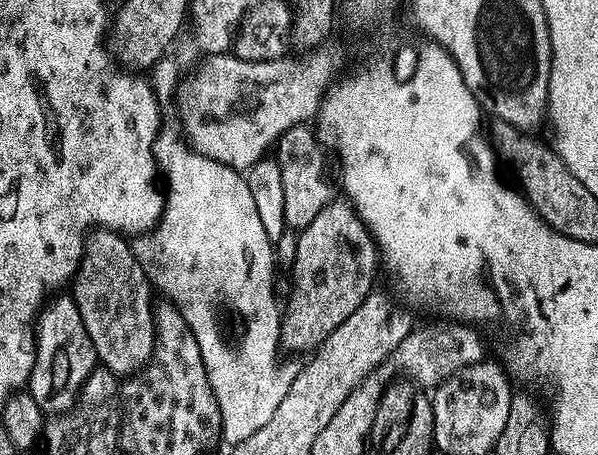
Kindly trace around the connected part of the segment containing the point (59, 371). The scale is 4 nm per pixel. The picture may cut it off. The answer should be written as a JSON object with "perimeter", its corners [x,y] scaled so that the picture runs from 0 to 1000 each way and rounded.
{"perimeter":[[[114,646],[89,648],[69,677],[57,719],[60,793],[43,857],[75,910],[112,905],[125,888],[137,846],[164,809],[151,734],[144,734],[144,716],[137,708],[137,690],[130,690],[127,662]]]}

